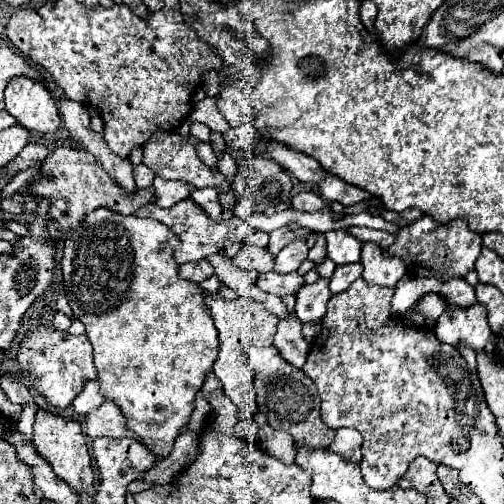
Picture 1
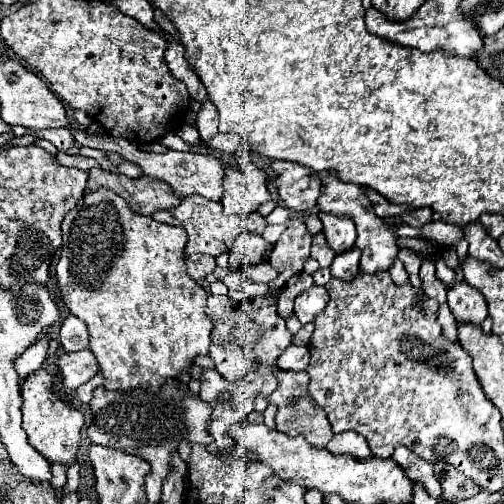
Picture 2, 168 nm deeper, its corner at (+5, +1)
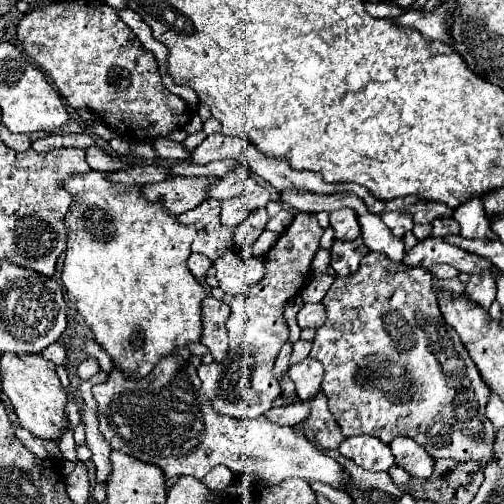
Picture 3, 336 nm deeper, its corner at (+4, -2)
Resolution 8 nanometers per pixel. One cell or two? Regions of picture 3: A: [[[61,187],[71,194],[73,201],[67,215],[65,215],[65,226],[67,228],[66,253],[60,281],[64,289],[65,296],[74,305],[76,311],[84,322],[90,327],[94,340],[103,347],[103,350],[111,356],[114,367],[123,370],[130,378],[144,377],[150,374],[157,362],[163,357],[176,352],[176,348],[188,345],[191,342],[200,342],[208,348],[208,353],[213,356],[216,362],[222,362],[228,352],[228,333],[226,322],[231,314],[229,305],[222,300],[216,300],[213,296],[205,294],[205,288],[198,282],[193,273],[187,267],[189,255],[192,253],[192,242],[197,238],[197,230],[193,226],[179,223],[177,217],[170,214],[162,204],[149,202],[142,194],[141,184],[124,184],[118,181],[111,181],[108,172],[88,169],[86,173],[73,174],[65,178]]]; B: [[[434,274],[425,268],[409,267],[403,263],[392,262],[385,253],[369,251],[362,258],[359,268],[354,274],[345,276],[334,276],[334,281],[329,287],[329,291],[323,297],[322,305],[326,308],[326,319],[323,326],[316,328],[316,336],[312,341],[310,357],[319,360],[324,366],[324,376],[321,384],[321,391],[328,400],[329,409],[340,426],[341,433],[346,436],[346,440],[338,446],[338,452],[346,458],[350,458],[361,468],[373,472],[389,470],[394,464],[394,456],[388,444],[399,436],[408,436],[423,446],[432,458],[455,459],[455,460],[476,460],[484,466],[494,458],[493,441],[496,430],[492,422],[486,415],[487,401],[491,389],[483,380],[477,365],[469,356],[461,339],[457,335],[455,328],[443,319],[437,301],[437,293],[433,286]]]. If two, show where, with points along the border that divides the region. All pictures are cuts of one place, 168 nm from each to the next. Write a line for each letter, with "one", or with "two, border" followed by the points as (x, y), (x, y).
A: two, border (207, 296), (199, 303), (200, 340)
B: two, border (346, 437), (365, 433), (378, 437), (387, 444)

